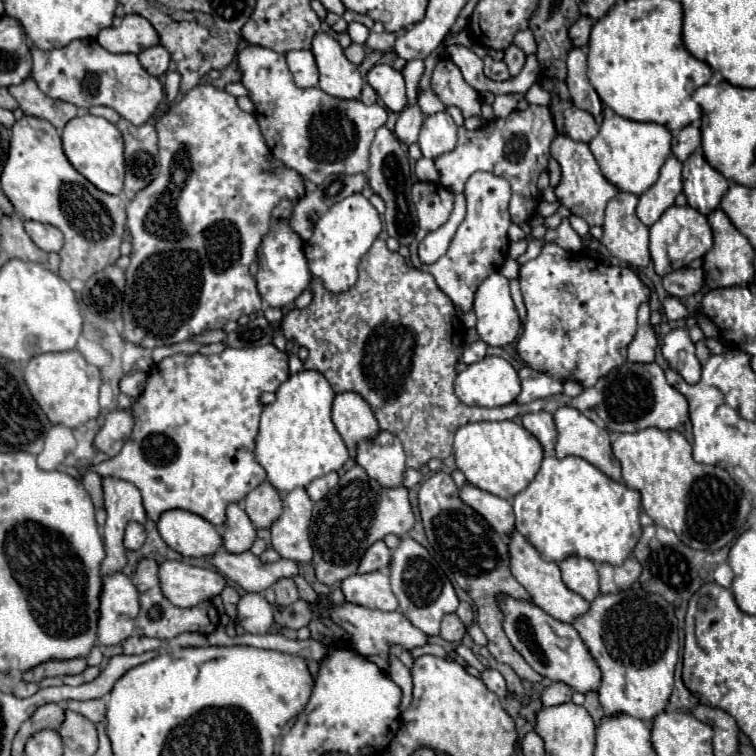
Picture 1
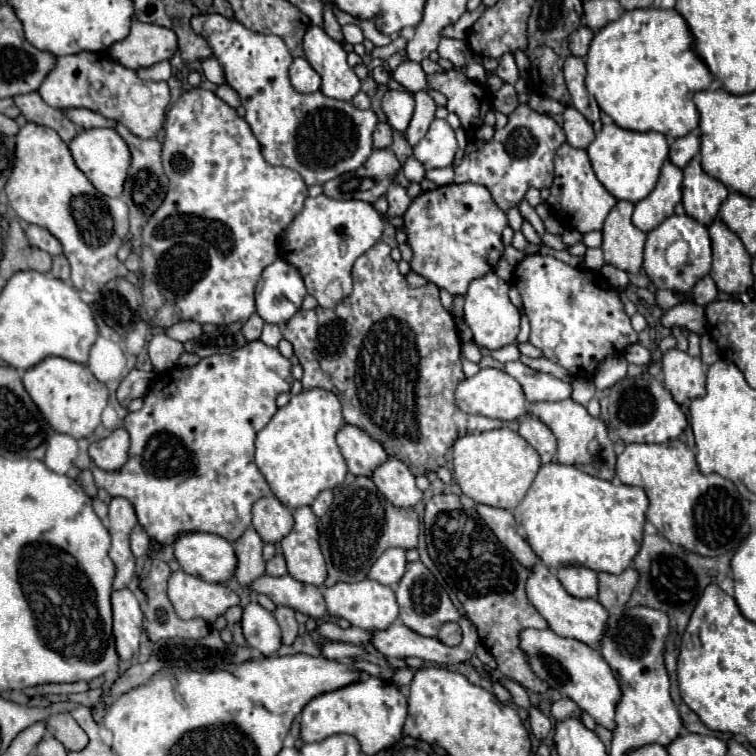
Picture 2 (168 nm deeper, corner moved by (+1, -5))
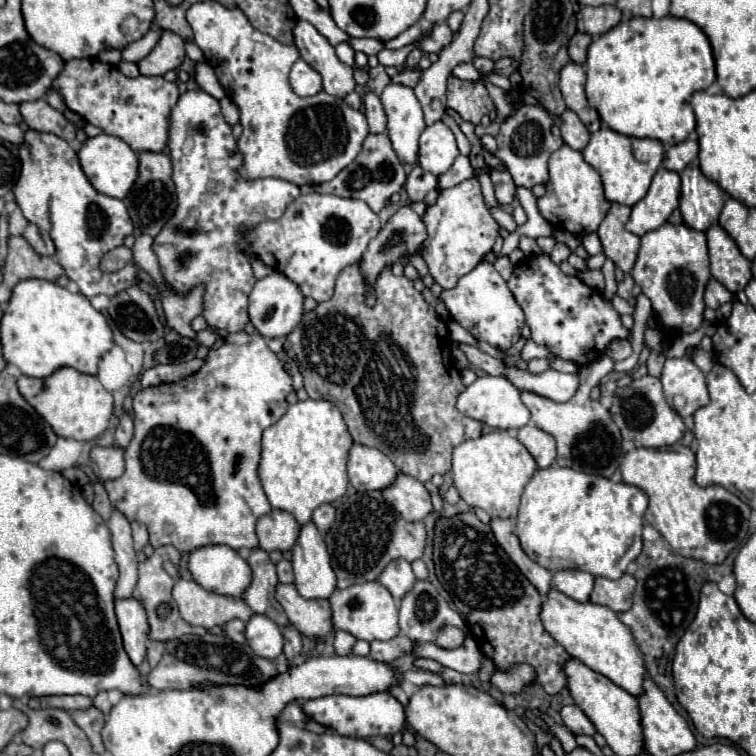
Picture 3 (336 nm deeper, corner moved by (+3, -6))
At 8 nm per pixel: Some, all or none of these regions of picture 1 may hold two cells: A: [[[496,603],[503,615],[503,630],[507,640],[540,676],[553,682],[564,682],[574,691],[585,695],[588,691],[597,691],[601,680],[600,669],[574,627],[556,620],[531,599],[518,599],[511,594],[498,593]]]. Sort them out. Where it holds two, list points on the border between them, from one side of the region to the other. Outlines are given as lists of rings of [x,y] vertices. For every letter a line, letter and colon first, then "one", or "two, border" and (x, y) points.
A: one

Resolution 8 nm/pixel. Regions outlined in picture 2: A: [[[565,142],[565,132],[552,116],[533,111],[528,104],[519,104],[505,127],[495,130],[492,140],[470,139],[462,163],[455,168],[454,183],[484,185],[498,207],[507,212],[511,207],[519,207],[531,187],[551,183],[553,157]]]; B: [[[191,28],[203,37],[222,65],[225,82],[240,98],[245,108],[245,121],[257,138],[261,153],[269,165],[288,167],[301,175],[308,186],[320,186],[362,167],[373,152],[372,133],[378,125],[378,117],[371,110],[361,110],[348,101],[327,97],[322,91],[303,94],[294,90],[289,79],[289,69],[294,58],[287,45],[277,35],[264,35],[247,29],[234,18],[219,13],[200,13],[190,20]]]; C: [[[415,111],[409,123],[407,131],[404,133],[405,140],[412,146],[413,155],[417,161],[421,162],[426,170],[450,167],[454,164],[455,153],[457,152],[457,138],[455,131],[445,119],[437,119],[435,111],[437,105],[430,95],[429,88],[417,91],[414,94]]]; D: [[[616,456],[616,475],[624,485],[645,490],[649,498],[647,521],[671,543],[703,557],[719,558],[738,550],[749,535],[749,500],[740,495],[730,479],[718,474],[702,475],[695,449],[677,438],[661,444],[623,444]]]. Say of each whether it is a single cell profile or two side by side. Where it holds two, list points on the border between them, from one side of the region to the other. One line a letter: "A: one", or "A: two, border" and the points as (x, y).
A: one
B: one
C: two, border (435, 117), (426, 132), (412, 146)
D: one

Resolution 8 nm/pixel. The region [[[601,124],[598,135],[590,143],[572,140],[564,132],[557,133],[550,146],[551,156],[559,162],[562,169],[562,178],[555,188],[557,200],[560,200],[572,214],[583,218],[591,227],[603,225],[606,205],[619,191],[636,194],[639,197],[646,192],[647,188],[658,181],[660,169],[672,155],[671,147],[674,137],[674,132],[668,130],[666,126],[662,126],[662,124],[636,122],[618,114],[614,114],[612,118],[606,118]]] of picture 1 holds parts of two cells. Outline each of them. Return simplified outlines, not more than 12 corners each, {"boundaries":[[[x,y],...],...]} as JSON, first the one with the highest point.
{"boundaries":[[[614,114],[589,148],[619,191],[642,195],[674,132]],[[557,133],[555,188],[572,214],[603,225],[619,188],[602,175],[589,143]]]}

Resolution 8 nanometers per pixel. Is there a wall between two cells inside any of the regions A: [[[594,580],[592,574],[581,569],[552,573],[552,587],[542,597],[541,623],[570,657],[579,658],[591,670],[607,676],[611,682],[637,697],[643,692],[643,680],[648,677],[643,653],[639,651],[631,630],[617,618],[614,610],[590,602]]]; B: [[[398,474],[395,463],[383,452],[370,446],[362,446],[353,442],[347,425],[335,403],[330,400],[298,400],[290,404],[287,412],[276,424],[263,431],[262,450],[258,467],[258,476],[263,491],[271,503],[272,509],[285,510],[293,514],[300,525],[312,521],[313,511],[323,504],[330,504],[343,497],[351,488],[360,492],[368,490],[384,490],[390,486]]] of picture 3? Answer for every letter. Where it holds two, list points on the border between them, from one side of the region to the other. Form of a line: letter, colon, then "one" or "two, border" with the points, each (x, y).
A: two, border (552, 587), (554, 586), (568, 597), (572, 597), (577, 601), (589, 601)
B: two, border (354, 443), (348, 449), (345, 464), (349, 486)

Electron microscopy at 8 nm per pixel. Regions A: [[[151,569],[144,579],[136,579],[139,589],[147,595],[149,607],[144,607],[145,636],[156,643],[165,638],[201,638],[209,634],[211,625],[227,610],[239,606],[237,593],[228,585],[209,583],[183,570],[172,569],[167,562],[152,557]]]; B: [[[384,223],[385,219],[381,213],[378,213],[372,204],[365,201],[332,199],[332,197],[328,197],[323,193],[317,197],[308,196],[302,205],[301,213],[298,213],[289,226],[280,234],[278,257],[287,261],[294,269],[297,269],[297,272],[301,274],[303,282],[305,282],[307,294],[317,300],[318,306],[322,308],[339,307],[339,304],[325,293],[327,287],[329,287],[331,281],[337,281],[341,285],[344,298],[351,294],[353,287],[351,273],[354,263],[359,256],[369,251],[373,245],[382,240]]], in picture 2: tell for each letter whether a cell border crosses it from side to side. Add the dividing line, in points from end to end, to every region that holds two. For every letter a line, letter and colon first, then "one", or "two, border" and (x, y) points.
A: two, border (172, 572), (167, 580), (167, 598), (174, 611), (183, 619), (201, 618), (210, 626)
B: one

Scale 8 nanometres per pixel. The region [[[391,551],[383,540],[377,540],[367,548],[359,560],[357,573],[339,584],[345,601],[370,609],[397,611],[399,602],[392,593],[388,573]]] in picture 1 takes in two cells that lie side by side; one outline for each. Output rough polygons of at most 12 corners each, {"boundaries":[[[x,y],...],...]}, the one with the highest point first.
{"boundaries":[[[377,540],[363,553],[357,573],[388,570],[391,551]],[[388,570],[341,580],[345,601],[397,611]]]}

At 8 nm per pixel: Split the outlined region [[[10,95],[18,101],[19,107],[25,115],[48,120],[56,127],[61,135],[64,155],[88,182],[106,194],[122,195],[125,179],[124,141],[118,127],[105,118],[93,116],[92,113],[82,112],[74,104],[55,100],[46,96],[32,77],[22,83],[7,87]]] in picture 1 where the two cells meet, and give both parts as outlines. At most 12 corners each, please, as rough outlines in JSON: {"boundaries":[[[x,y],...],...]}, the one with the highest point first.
{"boundaries":[[[32,77],[7,87],[25,115],[48,120],[59,134],[82,114],[46,96]],[[82,112],[61,130],[64,155],[88,182],[122,195],[124,141]]]}

